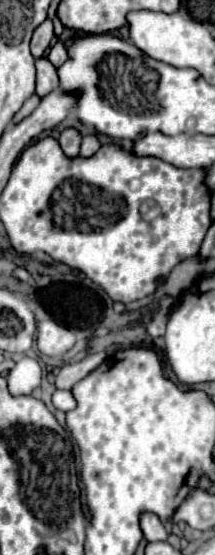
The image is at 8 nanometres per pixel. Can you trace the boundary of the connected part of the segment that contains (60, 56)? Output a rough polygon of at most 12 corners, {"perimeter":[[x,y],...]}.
{"perimeter":[[60,40],[48,50],[54,66],[64,64],[66,48]]}

